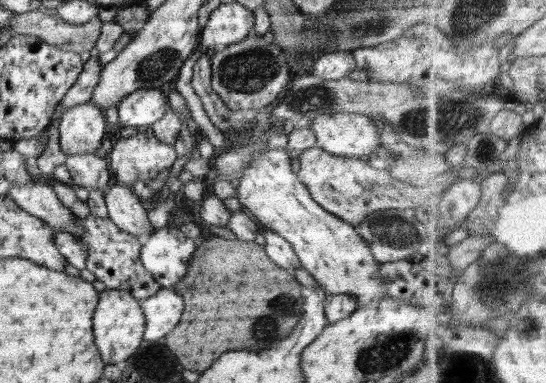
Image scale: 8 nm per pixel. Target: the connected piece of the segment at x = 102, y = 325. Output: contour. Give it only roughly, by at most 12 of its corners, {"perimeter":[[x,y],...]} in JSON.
{"perimeter":[[106,288],[93,314],[103,362],[123,365],[144,342],[140,301]]}

